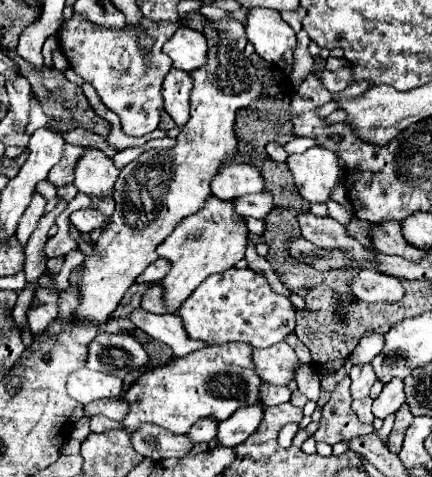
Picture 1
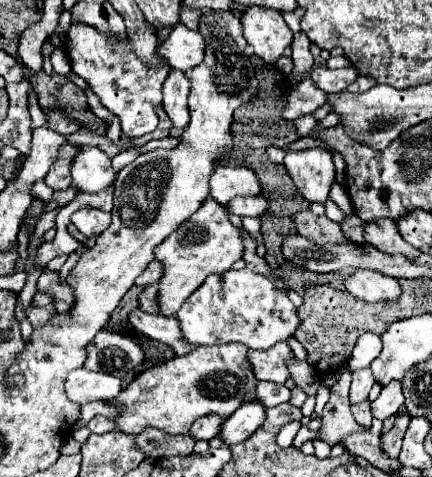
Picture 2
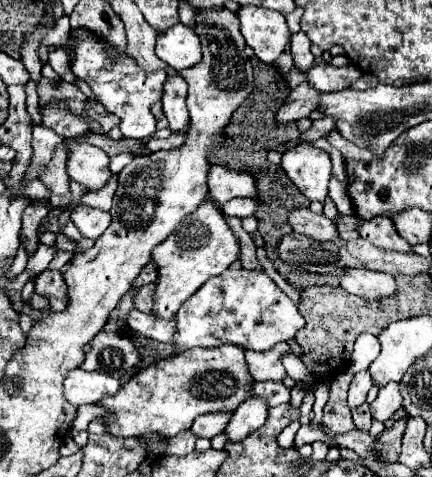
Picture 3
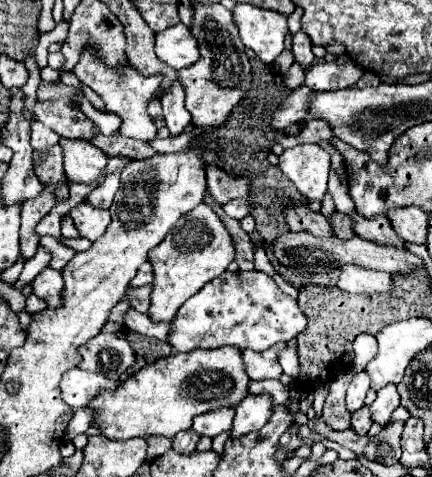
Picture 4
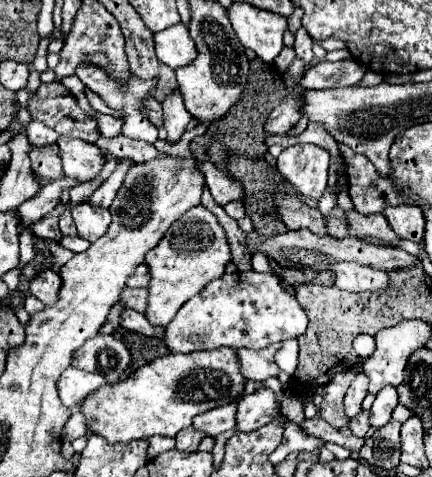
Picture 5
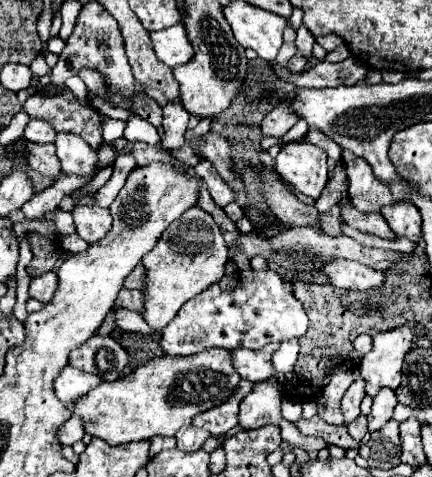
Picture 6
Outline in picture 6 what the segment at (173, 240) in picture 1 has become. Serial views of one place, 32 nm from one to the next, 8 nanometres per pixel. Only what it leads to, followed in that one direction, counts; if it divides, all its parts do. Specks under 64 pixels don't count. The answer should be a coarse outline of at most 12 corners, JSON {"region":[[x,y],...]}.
{"region":[[198,206],[174,220],[146,268],[142,318],[162,332],[224,276],[228,248]]}

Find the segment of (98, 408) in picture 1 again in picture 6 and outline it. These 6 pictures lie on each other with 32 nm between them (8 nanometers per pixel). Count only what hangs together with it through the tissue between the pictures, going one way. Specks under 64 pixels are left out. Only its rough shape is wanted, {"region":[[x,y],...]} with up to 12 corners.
{"region":[[76,416],[66,420],[56,434],[62,446],[82,440],[84,428]]}

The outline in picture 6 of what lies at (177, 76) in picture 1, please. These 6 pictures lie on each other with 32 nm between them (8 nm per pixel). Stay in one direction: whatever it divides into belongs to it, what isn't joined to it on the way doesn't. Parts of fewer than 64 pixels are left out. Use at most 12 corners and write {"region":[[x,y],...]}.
{"region":[[182,104],[164,106],[162,150],[184,146],[190,114]]}

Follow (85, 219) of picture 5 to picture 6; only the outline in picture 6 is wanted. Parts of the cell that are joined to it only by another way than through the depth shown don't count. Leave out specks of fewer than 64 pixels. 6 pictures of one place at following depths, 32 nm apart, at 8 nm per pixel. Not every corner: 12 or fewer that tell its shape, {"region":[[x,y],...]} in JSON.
{"region":[[74,206],[78,236],[98,242],[112,228],[108,208]]}

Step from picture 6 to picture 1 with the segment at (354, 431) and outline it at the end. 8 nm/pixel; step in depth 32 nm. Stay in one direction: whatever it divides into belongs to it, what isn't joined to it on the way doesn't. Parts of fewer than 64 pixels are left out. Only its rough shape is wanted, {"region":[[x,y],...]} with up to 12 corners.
{"region":[[352,402],[358,420],[372,424],[372,402]]}

